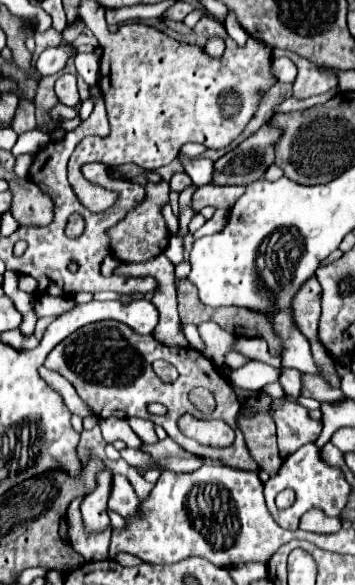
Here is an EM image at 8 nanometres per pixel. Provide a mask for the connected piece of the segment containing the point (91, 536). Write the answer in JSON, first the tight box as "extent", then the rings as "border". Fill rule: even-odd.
{"extent":[66,495,112,562],"border":[[[84,495],[76,497],[68,506],[66,511],[67,533],[72,548],[80,553],[86,562],[92,562],[96,559],[108,559],[108,541],[110,541],[110,531],[112,527],[108,527],[106,531],[98,531],[98,533],[86,533],[84,521],[82,521],[82,513],[80,513],[80,503],[82,503]]]}

